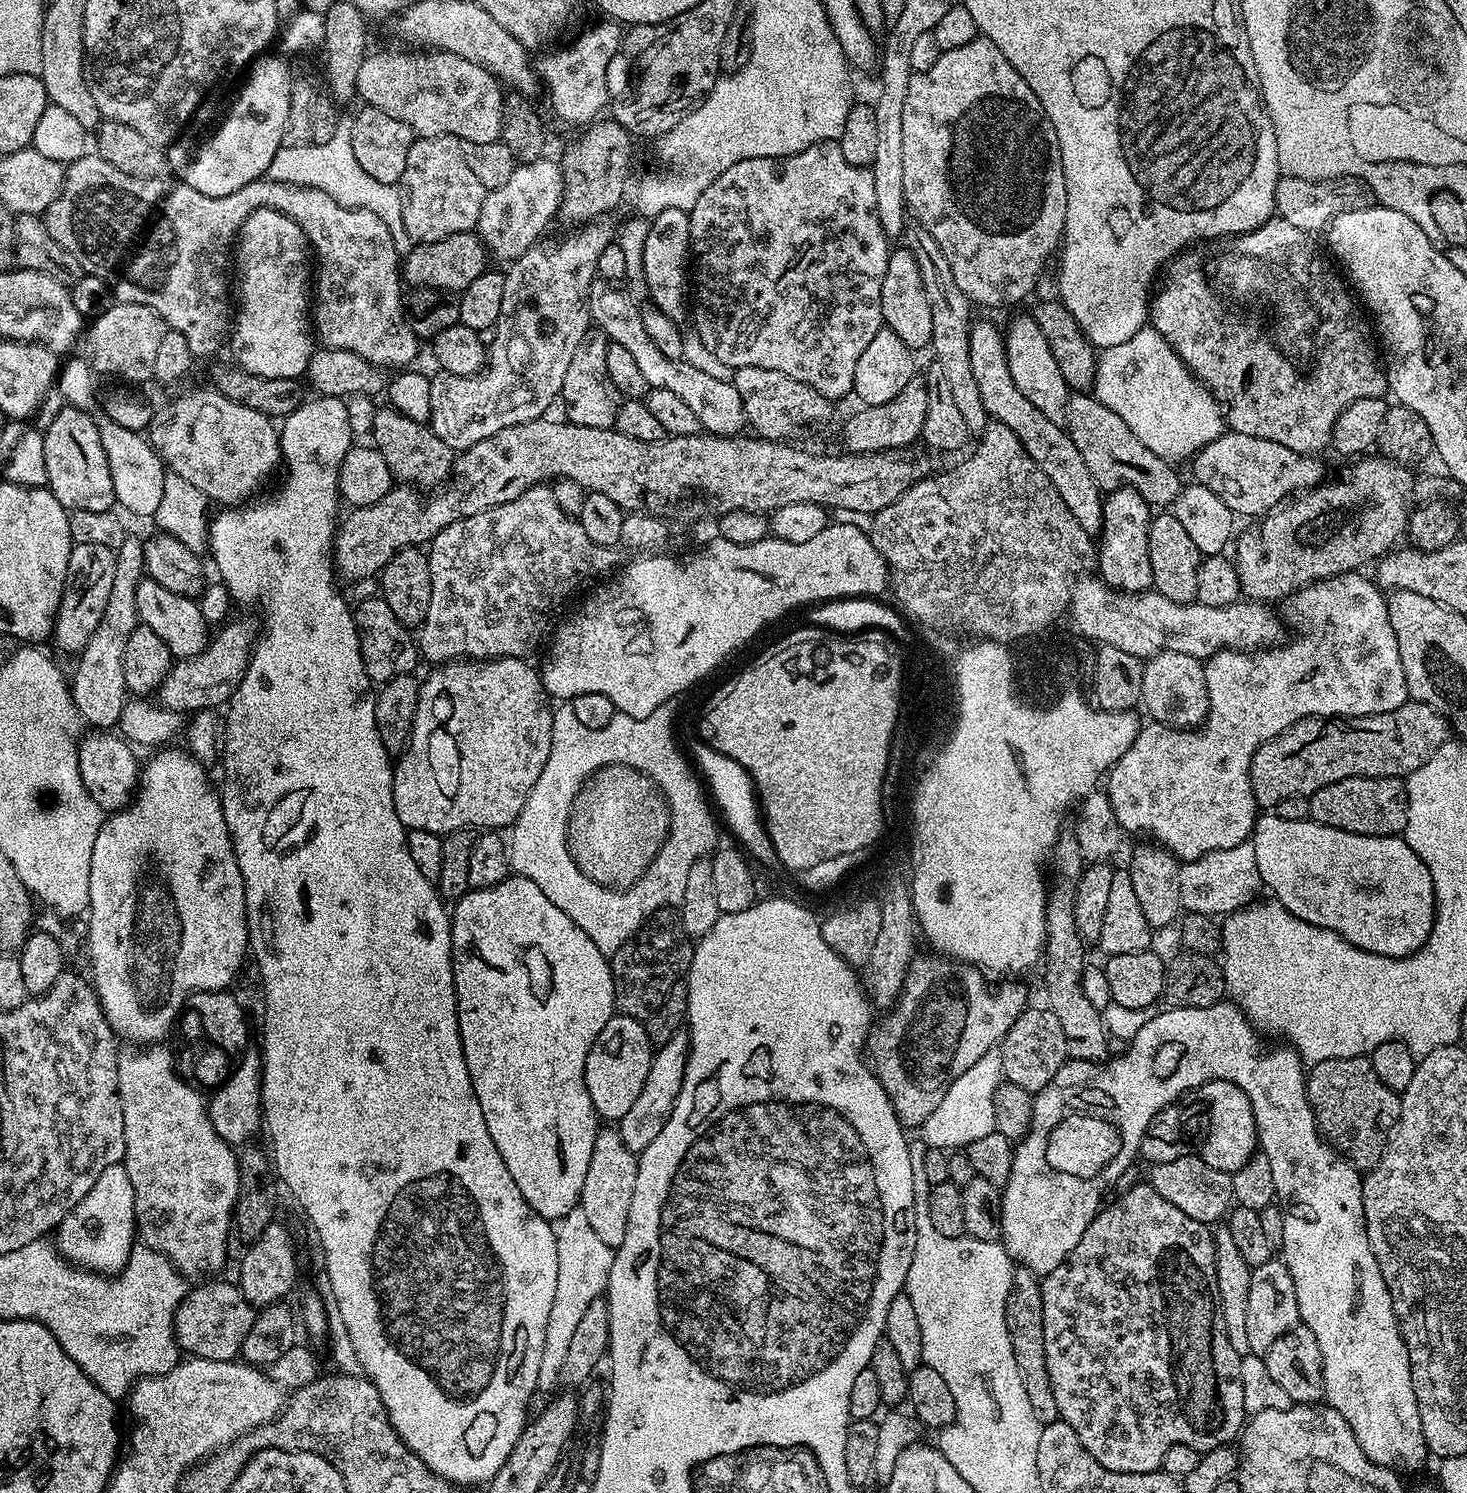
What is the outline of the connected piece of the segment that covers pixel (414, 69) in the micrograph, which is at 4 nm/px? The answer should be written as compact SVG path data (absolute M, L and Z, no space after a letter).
M427 51L426 56L406 56L402 52L382 52L378 56L365 55L362 70L358 70L358 86L356 95L369 108L383 110L390 118L398 118L398 122L406 122L417 137L421 136L456 136L465 144L474 142L494 142L500 140L502 129L502 106L505 89L492 73L487 72L481 64L466 62L466 58L458 58L458 54Z

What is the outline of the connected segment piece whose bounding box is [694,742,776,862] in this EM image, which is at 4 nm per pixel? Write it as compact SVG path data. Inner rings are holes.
M700 742L700 745L697 746L694 764L702 773L702 776L702 771L704 771L705 777L703 776L703 779L706 781L706 784L706 779L708 779L709 785L707 784L707 787L710 789L711 799L714 801L722 820L722 815L724 815L724 820L728 823L729 830L741 840L739 843L753 857L756 855L760 860L775 861L776 851L772 848L772 843L768 837L768 830L764 826L756 789L752 786L752 779L748 777L748 771L742 766L738 766L738 762L734 762L726 754L722 754L718 750L711 748L706 742ZM710 787L712 787L712 792Z

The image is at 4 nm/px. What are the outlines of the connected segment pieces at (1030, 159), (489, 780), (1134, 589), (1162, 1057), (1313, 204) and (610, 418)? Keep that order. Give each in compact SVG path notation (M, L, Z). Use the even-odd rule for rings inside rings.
M977 35L976 39L958 46L958 50L941 52L938 62L925 72L913 72L910 86L906 90L906 106L902 106L902 186L904 203L917 216L919 227L924 228L936 240L950 264L951 273L958 287L973 305L985 304L988 308L1000 308L1003 304L1016 304L1024 300L1036 288L1040 271L1048 259L1053 259L1054 251L1061 243L1066 222L1066 178L1062 170L1062 154L1058 146L1058 134L1038 102L1038 94L1026 86L1026 78L1010 66L1006 54L994 46L986 37Z
M501 656L498 660L466 660L458 659L437 667L428 677L423 677L418 698L418 710L414 718L412 733L408 745L399 753L392 769L392 797L394 810L398 818L408 830L426 830L437 834L456 832L459 828L476 830L504 830L515 824L534 782L538 782L538 774L542 774L542 766L546 766L546 758L550 758L550 730L552 729L553 701L544 690L539 671L528 665L529 661L514 656Z
M1116 488L1104 496L1104 529L1098 537L1098 576L1109 588L1133 594L1152 588L1150 526L1153 515L1142 494L1133 488Z
M1231 1002L1211 1004L1205 1008L1165 1007L1158 1012L1156 1017L1151 1018L1150 1022L1146 1023L1146 1026L1143 1026L1142 1030L1138 1031L1138 1034L1134 1034L1125 1048L1128 1049L1121 1056L1113 1055L1107 1063L1094 1060L1069 1059L1058 1070L1058 1074L1054 1074L1054 1078L1049 1084L1041 1092L1035 1093L1032 1102L1032 1121L1023 1140L1015 1145L1012 1153L1010 1178L1002 1186L1000 1198L1002 1230L1000 1235L1008 1255L1012 1257L1017 1265L1029 1268L1040 1278L1044 1277L1050 1270L1054 1270L1067 1258L1070 1250L1074 1250L1074 1246L1078 1246L1078 1238L1082 1238L1082 1234L1086 1234L1086 1226L1090 1226L1090 1222L1094 1219L1096 1213L1100 1211L1102 1201L1105 1199L1103 1196L1107 1194L1108 1187L1111 1184L1118 1183L1123 1178L1124 1171L1131 1166L1132 1159L1141 1155L1144 1135L1150 1126L1152 1118L1157 1116L1162 1109L1175 1105L1177 1103L1176 1099L1187 1088L1192 1088L1192 1090L1199 1089L1201 1083L1206 1080L1232 1080L1234 1086L1241 1088L1250 1098L1250 1106L1254 1110L1258 1148L1266 1158L1270 1158L1270 1171L1274 1173L1276 1200L1284 1202L1284 1199L1288 1196L1288 1204L1286 1203L1284 1214L1284 1229L1282 1230L1282 1238L1284 1239L1282 1259L1290 1270L1290 1278L1294 1278L1301 1321L1314 1334L1314 1338L1318 1342L1318 1350L1322 1354L1324 1400L1327 1407L1338 1410L1338 1414L1342 1414L1342 1418L1346 1418L1350 1430L1354 1430L1354 1438L1358 1438L1358 1446L1362 1446L1366 1458L1371 1460L1372 1463L1383 1468L1391 1468L1397 1474L1418 1471L1427 1460L1430 1460L1430 1453L1426 1442L1422 1438L1422 1418L1418 1418L1418 1402L1414 1398L1414 1386L1412 1385L1412 1375L1410 1374L1410 1358L1400 1333L1400 1323L1396 1320L1396 1315L1392 1309L1390 1290L1386 1290L1386 1282L1382 1278L1382 1270L1378 1270L1378 1262L1374 1258L1372 1247L1368 1241L1368 1232L1364 1229L1362 1176L1356 1167L1350 1161L1344 1159L1339 1152L1335 1151L1332 1145L1321 1136L1320 1131L1316 1129L1316 1119L1308 1101L1306 1068L1300 1056L1296 1053L1295 1048L1284 1042L1269 1042L1252 1027L1252 1023L1249 1022L1242 1009L1236 1007Z
M1283 175L1277 179L1274 190L1275 215L1281 220L1298 226L1298 230L1309 234L1323 233L1338 214L1346 214L1371 208L1374 204L1372 188L1364 180L1353 176L1340 176L1337 179L1314 180Z
M589 327L582 342L578 342L578 350L574 350L574 358L570 358L566 382L562 382L559 399L562 404L564 400L564 408L568 411L567 419L573 424L595 428L610 428L615 425L622 397L618 386L614 386L610 379L610 370L606 370L606 350L609 343L608 335L601 328Z

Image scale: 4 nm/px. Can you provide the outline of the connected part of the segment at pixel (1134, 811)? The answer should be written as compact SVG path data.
M1359 571L1343 572L1340 576L1331 576L1325 580L1315 580L1305 588L1299 588L1287 597L1283 605L1282 616L1285 621L1297 624L1304 633L1296 636L1292 641L1281 643L1267 650L1225 650L1215 652L1209 656L1204 664L1206 674L1206 686L1208 687L1208 717L1203 724L1195 730L1181 730L1168 728L1165 724L1148 722L1141 727L1138 738L1134 740L1134 746L1118 758L1106 776L1106 791L1110 798L1110 806L1116 815L1116 821L1125 833L1149 832L1151 839L1162 848L1167 848L1177 860L1187 862L1196 860L1200 856L1210 854L1211 851L1222 851L1238 846L1247 841L1252 835L1252 827L1256 824L1258 805L1252 787L1250 786L1250 762L1258 750L1270 738L1278 733L1286 731L1294 722L1298 722L1304 716L1322 716L1325 718L1355 718L1358 716L1373 716L1374 714L1386 714L1390 710L1398 710L1398 706L1407 704L1410 697L1406 686L1406 674L1402 674L1402 658L1398 658L1398 638L1394 638L1394 626L1390 626L1390 614L1388 613L1388 601L1385 593L1378 587L1375 579L1368 580Z

